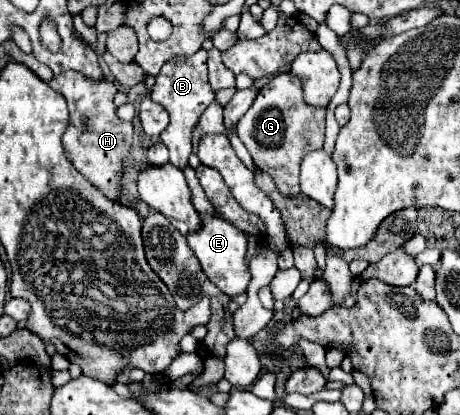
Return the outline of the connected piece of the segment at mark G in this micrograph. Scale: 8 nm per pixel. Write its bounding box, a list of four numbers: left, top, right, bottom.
[237,72,325,194]

